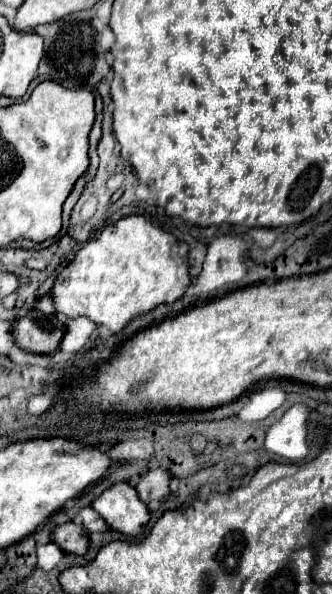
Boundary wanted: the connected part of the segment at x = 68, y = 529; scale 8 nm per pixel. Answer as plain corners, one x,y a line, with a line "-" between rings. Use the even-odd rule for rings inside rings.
68,522
68,524
62,524
54,530
54,542
64,552
84,556
90,546
90,534
88,534
88,530
84,530
84,526

